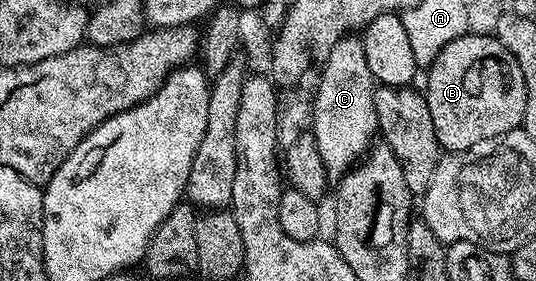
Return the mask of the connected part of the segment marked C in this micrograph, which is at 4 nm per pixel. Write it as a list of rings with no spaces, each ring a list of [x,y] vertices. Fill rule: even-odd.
[[[347,37],[336,41],[324,56],[323,63],[326,64],[318,83],[318,104],[315,102],[312,107],[312,134],[328,177],[338,181],[370,150],[379,134],[374,104],[376,81],[372,69],[368,69],[368,57],[364,57],[361,38]]]

